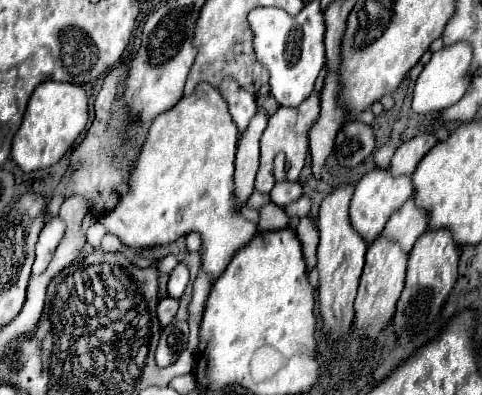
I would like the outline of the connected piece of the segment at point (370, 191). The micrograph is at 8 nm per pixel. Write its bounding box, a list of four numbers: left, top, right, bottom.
[349,168,413,242]

